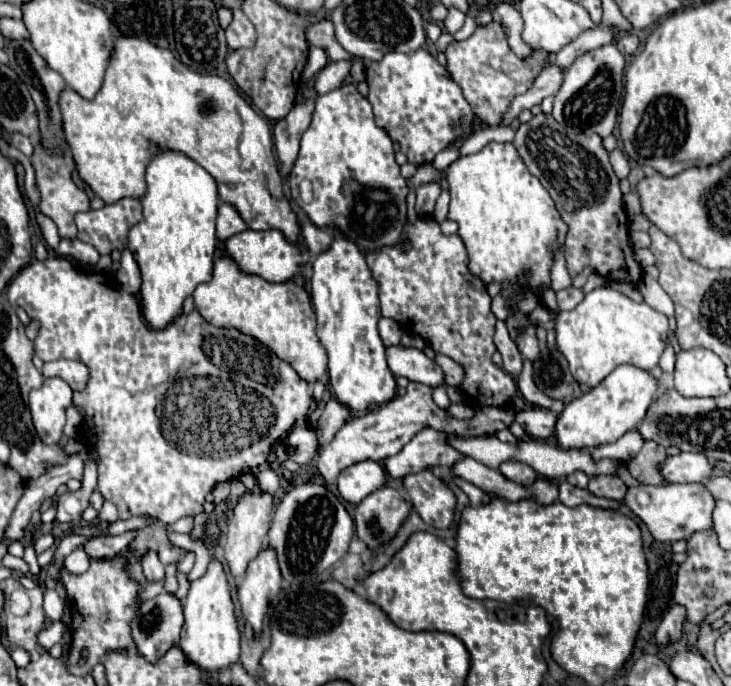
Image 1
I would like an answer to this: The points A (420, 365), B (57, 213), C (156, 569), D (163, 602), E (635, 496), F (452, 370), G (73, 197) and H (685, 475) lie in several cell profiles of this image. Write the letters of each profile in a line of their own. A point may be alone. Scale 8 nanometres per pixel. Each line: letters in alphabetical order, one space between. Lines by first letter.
A
B G
C
D
E
F
H

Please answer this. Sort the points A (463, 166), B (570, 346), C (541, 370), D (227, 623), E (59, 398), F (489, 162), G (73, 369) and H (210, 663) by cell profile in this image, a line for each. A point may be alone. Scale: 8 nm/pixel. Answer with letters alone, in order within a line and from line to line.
A F
B
C
D H
E
G

